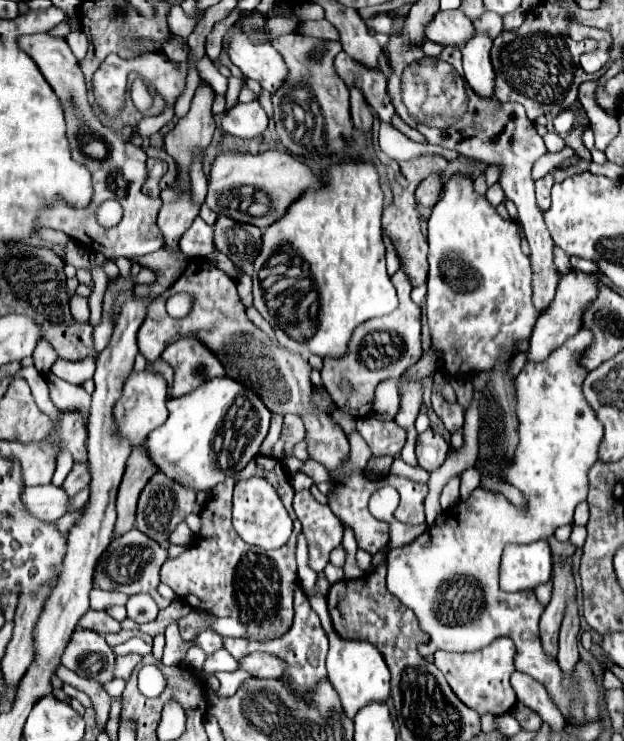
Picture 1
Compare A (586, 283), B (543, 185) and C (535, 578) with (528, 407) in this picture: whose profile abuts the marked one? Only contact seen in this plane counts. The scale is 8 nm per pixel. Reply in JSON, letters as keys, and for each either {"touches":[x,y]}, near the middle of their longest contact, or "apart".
{"A":{"touches":[554,349]},"B":"apart","C":{"touches":[500,562]}}

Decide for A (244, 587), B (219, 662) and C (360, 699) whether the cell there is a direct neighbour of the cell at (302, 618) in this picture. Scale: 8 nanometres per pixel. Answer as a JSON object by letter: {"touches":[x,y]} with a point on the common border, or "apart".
{"A":{"touches":[293,613]},"B":{"touches":[232,654]},"C":{"touches":[326,656]}}

